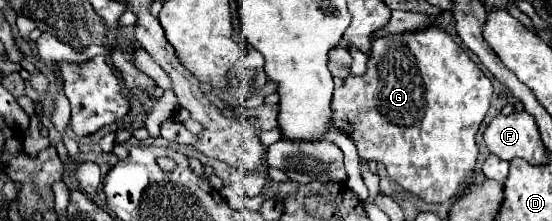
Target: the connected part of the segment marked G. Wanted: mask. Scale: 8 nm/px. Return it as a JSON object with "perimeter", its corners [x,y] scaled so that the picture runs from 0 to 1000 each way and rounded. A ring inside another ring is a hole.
{"perimeter":[[[779,122],[757,149],[681,176],[674,204],[674,258],[667,267],[663,339],[627,348],[623,385],[605,412],[601,466],[609,566],[630,593],[641,656],[649,665],[652,710],[696,738],[703,792],[721,837],[757,882],[772,919],[819,928],[859,819],[866,710],[859,611],[884,502],[888,439],[888,357],[801,122]]]}

